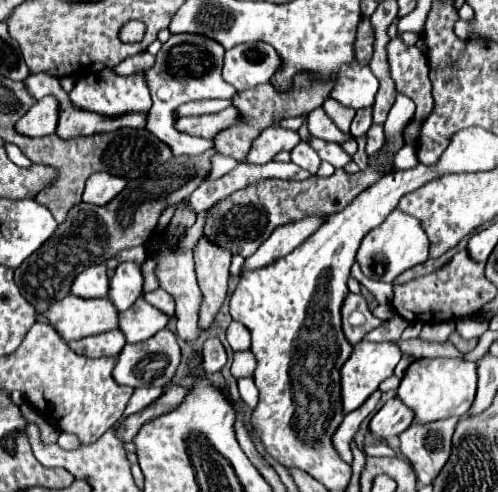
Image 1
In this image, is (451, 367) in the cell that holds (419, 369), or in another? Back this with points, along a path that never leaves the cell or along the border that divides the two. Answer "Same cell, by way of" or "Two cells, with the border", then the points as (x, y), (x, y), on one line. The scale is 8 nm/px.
Same cell, by way of (435, 378)

